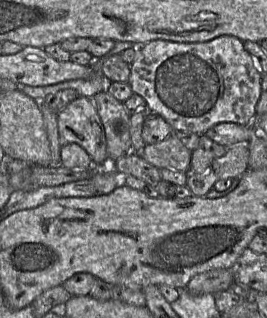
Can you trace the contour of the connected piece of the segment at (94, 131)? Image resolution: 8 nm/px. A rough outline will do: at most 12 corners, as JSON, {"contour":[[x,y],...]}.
{"contour":[[78,96],[57,114],[62,146],[83,147],[108,165],[106,137],[92,99]]}

